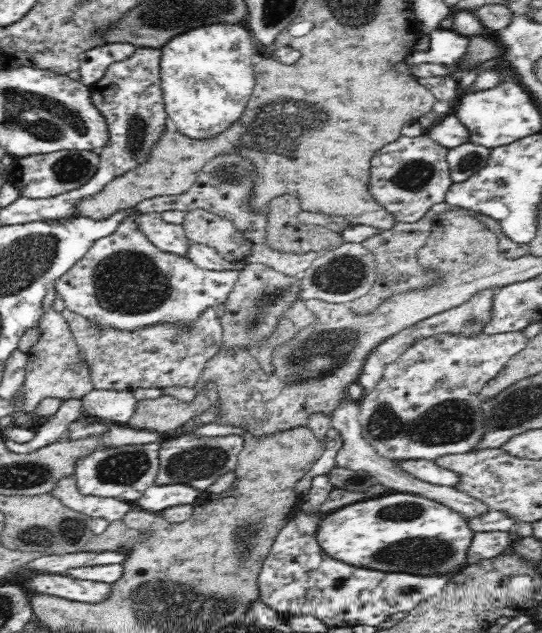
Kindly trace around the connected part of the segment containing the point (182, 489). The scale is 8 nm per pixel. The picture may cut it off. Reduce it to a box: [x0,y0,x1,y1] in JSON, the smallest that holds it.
[137,483,199,514]

